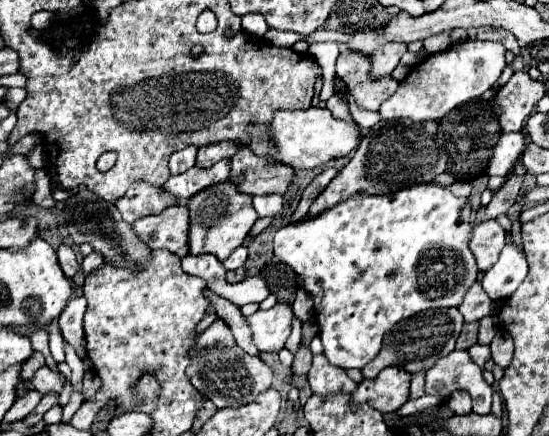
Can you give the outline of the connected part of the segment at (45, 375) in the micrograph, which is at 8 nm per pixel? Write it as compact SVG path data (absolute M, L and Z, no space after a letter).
M41 367L37 373L35 373L35 377L31 379L31 381L23 381L21 385L19 385L19 395L23 393L23 389L29 389L29 387L33 387L33 389L37 389L39 393L49 393L49 391L55 391L55 393L61 393L61 387L63 387L63 381L59 379L59 375L57 373L53 373L49 367Z

